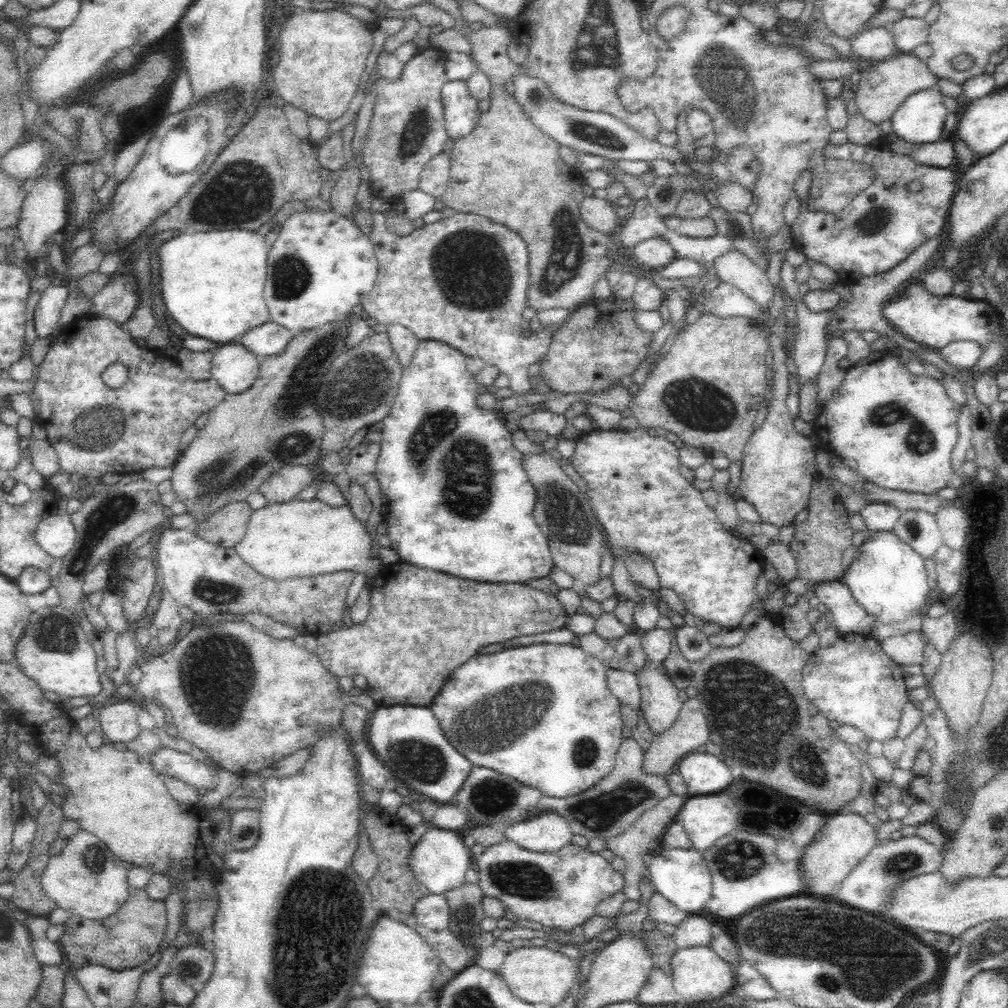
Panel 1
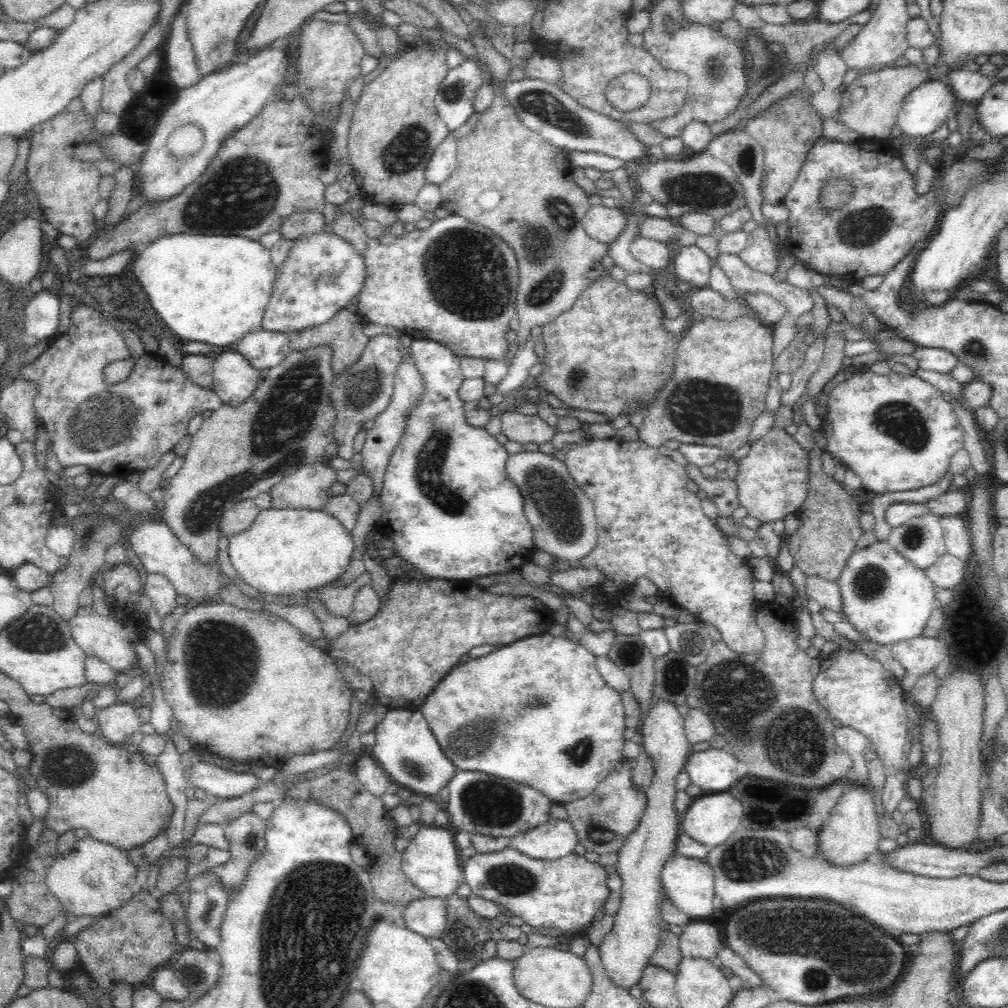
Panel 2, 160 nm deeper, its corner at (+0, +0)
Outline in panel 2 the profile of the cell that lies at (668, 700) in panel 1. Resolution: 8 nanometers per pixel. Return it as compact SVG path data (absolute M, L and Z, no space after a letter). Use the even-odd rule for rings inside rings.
M657 697L642 720L640 730L641 738L638 741L642 745L641 750L654 765L654 776L645 790L644 814L617 852L615 866L622 880L620 907L612 916L612 930L599 947L602 964L611 981L626 989L638 984L644 966L649 964L650 956L657 950L660 932L663 931L660 927L663 922L660 908L667 897L662 885L662 870L665 862L675 854L681 828L681 815L677 813L674 804L678 792L675 780L680 771L684 770L687 758L692 753L682 717L670 700Z

